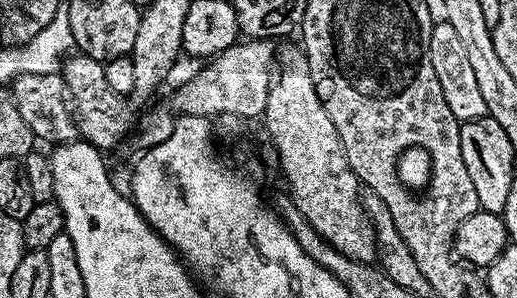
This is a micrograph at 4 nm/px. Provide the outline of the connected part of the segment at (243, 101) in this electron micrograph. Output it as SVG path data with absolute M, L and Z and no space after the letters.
M243 40L216 54L196 78L189 79L176 92L178 113L200 116L235 114L244 120L258 119L269 100L273 71L277 66L277 54L275 58L275 50L271 46L274 45L267 40Z

